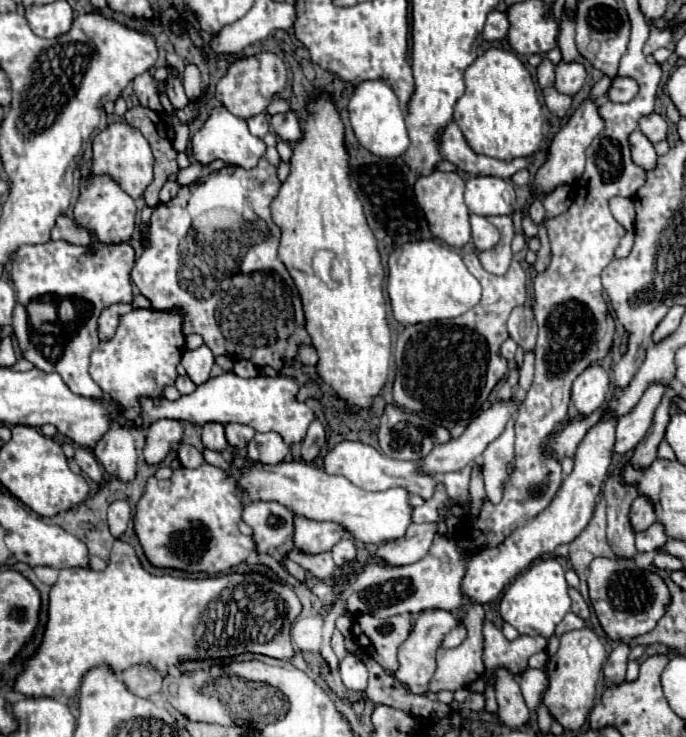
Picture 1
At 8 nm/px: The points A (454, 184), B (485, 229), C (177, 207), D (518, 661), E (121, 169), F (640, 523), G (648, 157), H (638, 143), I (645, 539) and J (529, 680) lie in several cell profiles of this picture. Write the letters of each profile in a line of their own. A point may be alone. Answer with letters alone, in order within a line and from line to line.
A
B
C
D
E
F
G H
I
J

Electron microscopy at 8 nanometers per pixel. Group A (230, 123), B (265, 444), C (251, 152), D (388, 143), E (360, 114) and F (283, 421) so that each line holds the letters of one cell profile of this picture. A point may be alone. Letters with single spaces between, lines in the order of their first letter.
A C
B
D E
F

